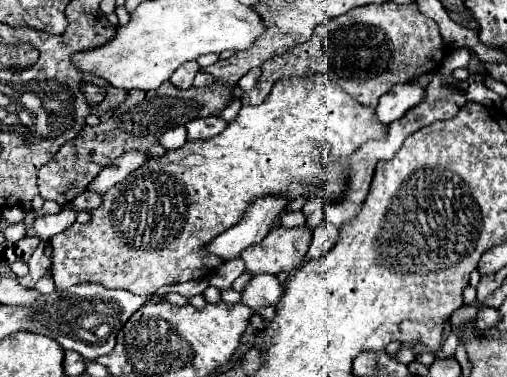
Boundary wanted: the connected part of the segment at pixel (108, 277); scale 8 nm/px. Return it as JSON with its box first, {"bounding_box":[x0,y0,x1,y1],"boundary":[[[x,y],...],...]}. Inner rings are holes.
{"bounding_box":[49,74,387,296],"boundary":[[[311,74],[311,76],[305,76],[305,78],[281,78],[275,82],[271,94],[265,98],[263,104],[259,106],[243,106],[237,114],[237,118],[233,122],[227,124],[227,128],[211,138],[211,140],[203,140],[203,142],[197,142],[197,140],[191,140],[191,142],[185,142],[181,148],[177,150],[169,150],[165,158],[161,160],[147,160],[141,168],[137,168],[135,172],[131,172],[121,184],[113,186],[111,190],[107,190],[103,194],[105,202],[103,206],[99,206],[97,210],[91,212],[91,222],[87,224],[79,224],[75,222],[73,226],[69,226],[65,232],[53,236],[49,242],[51,242],[51,248],[53,248],[53,266],[51,266],[51,274],[53,274],[53,280],[55,280],[55,286],[57,290],[65,290],[69,286],[75,286],[75,284],[83,284],[83,282],[97,282],[105,288],[121,288],[121,290],[129,290],[137,296],[149,296],[149,294],[155,294],[161,286],[167,286],[167,284],[179,284],[179,282],[187,282],[187,280],[197,280],[197,278],[205,278],[212,274],[221,264],[222,260],[217,256],[205,256],[205,252],[201,252],[201,248],[213,240],[215,236],[219,236],[221,232],[225,232],[227,228],[231,228],[233,224],[241,222],[245,212],[249,210],[249,206],[253,204],[255,198],[263,198],[263,196],[285,196],[289,200],[297,200],[301,196],[305,196],[307,200],[313,196],[319,196],[325,204],[339,204],[343,202],[345,198],[345,192],[347,192],[347,186],[349,186],[349,164],[347,164],[347,158],[361,146],[365,144],[367,140],[381,140],[387,136],[387,126],[381,124],[377,120],[377,114],[375,114],[375,108],[371,106],[363,106],[363,104],[357,104],[355,98],[351,98],[347,92],[343,92],[337,84],[333,84],[327,76],[323,74]],[[323,146],[329,148],[329,160],[331,160],[331,172],[327,172],[321,164],[321,150]]]}

